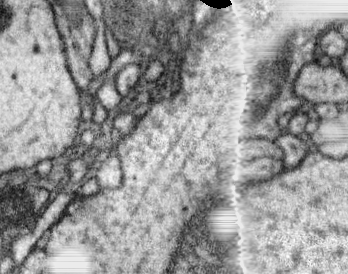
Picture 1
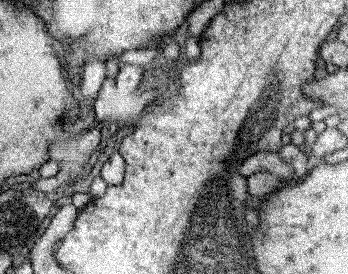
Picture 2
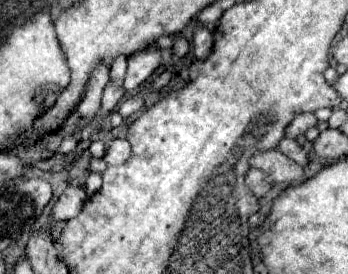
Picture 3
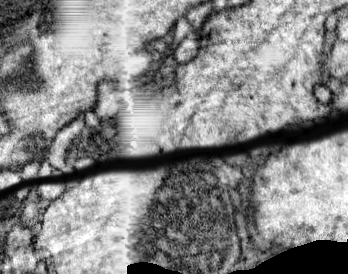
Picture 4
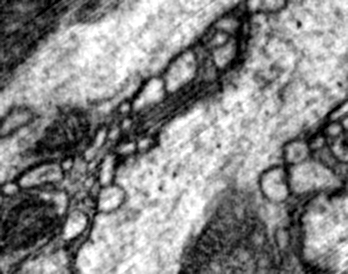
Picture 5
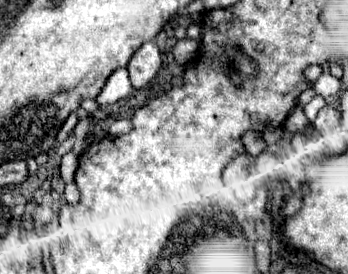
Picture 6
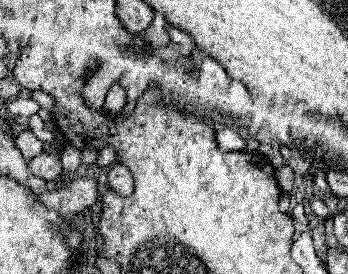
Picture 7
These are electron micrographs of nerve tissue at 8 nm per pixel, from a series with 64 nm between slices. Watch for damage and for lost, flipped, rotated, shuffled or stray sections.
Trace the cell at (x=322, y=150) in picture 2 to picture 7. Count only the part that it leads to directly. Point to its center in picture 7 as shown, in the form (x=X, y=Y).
(x=46, y=166)

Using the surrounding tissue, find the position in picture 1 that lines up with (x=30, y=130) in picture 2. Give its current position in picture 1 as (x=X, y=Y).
(x=28, y=121)

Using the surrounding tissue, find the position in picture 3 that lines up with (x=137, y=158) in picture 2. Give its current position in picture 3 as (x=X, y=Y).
(x=142, y=147)

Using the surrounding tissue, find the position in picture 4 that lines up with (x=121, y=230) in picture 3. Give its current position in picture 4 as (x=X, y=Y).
(x=102, y=210)

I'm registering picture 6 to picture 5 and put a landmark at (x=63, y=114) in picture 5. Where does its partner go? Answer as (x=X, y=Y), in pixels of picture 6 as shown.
(x=24, y=109)

